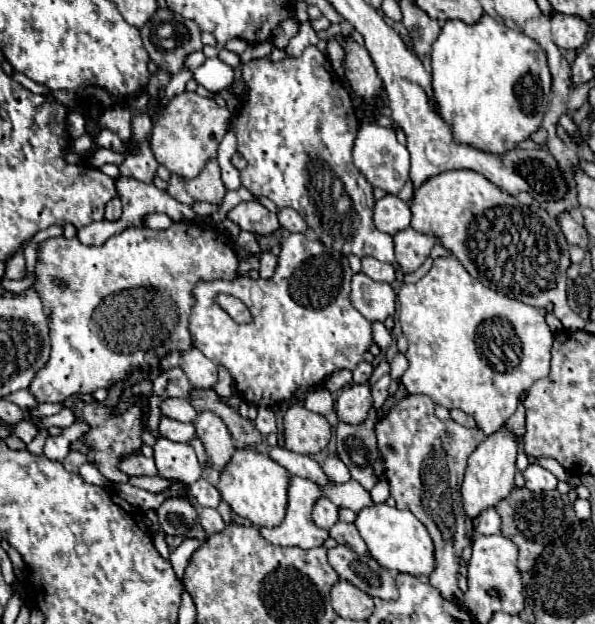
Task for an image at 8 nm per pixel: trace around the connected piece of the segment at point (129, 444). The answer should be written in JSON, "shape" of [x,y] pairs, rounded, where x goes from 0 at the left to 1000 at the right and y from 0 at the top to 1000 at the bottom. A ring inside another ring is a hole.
{"shape":[[[129,644],[126,647],[126,657],[129,657],[129,667],[133,673],[143,673],[153,689],[143,696],[143,708],[146,715],[156,718],[153,728],[133,728],[133,724],[116,724],[113,734],[103,740],[106,750],[113,750],[116,756],[129,760],[133,750],[143,744],[143,740],[156,740],[160,747],[170,750],[170,756],[176,760],[176,766],[183,772],[213,772],[217,763],[207,760],[203,753],[197,753],[197,744],[200,744],[200,734],[207,734],[210,728],[224,724],[224,721],[234,721],[240,713],[239,696],[245,689],[245,683],[240,676],[240,662],[249,659],[249,647],[224,647],[210,663],[203,667],[193,667],[190,663],[192,652],[166,651],[163,644],[160,647],[139,647],[139,644]],[[176,744],[176,747],[173,747]]]}

